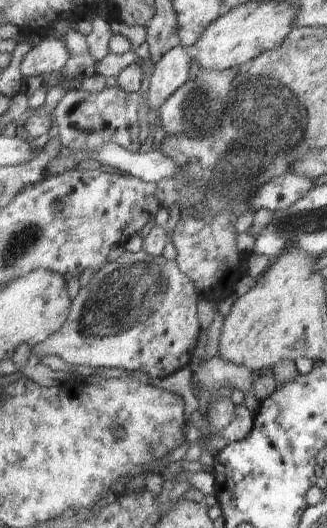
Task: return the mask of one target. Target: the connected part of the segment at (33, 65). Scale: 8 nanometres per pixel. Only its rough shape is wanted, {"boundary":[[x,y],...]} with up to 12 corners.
{"boundary":[[43,38],[20,64],[23,79],[58,72],[69,58],[62,39]]}

